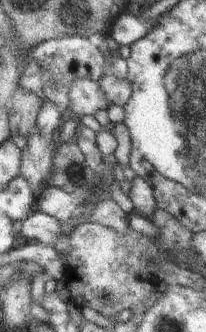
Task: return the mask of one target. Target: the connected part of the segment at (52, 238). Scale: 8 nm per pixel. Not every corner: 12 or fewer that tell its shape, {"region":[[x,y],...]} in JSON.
{"region":[[34,211],[17,224],[27,242],[53,247],[62,227]]}

